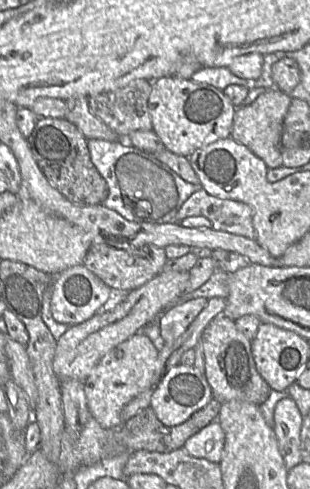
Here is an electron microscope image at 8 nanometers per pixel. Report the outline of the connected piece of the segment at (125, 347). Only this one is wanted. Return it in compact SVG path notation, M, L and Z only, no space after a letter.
M138 332L105 354L83 381L87 407L104 429L118 429L122 425L124 407L154 384L158 354L152 341L143 332Z

